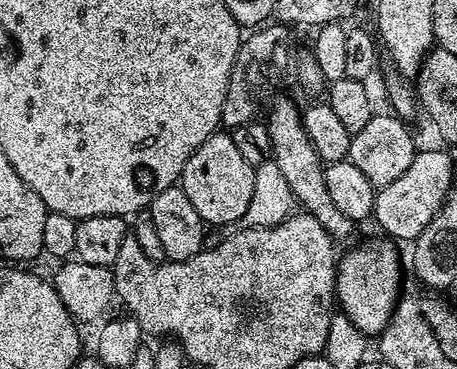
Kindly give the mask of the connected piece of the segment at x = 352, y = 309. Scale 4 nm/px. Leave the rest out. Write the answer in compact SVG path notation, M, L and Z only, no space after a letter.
M370 241L341 254L335 270L335 298L343 312L367 337L378 337L387 326L400 299L402 271L395 242Z

